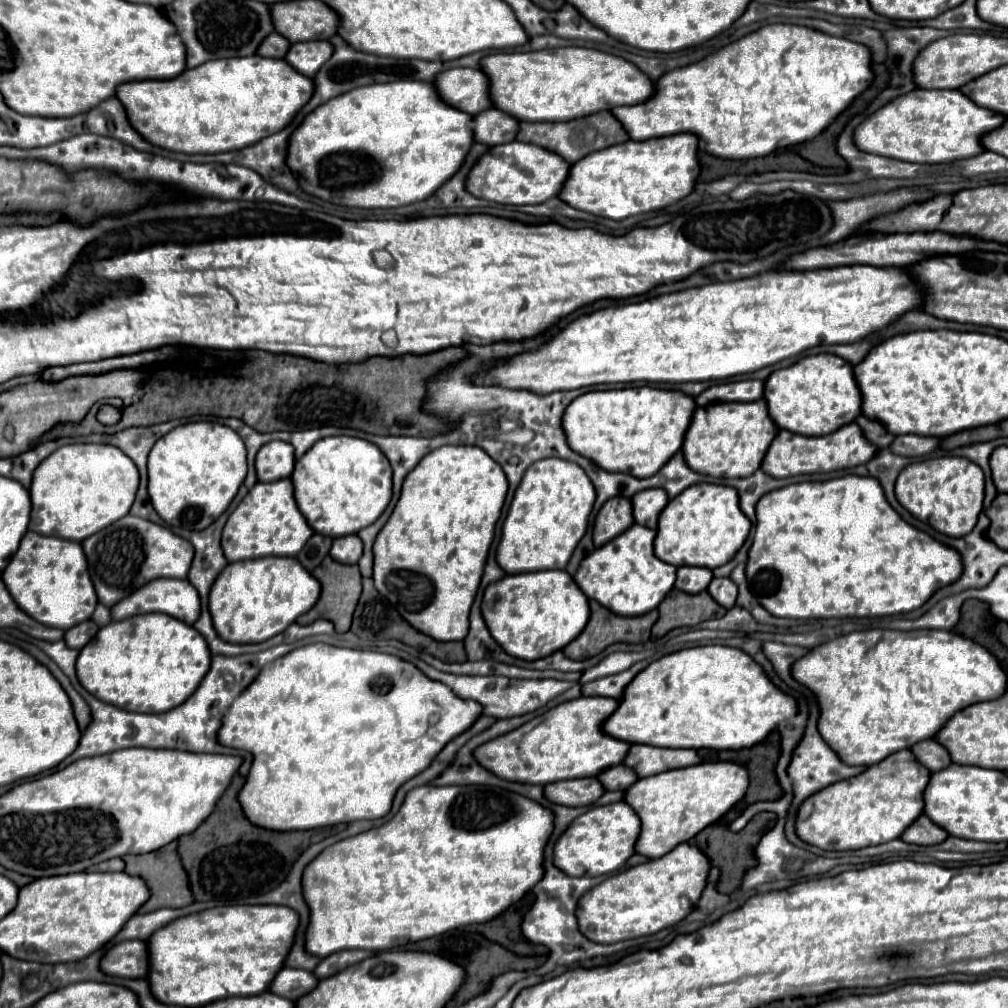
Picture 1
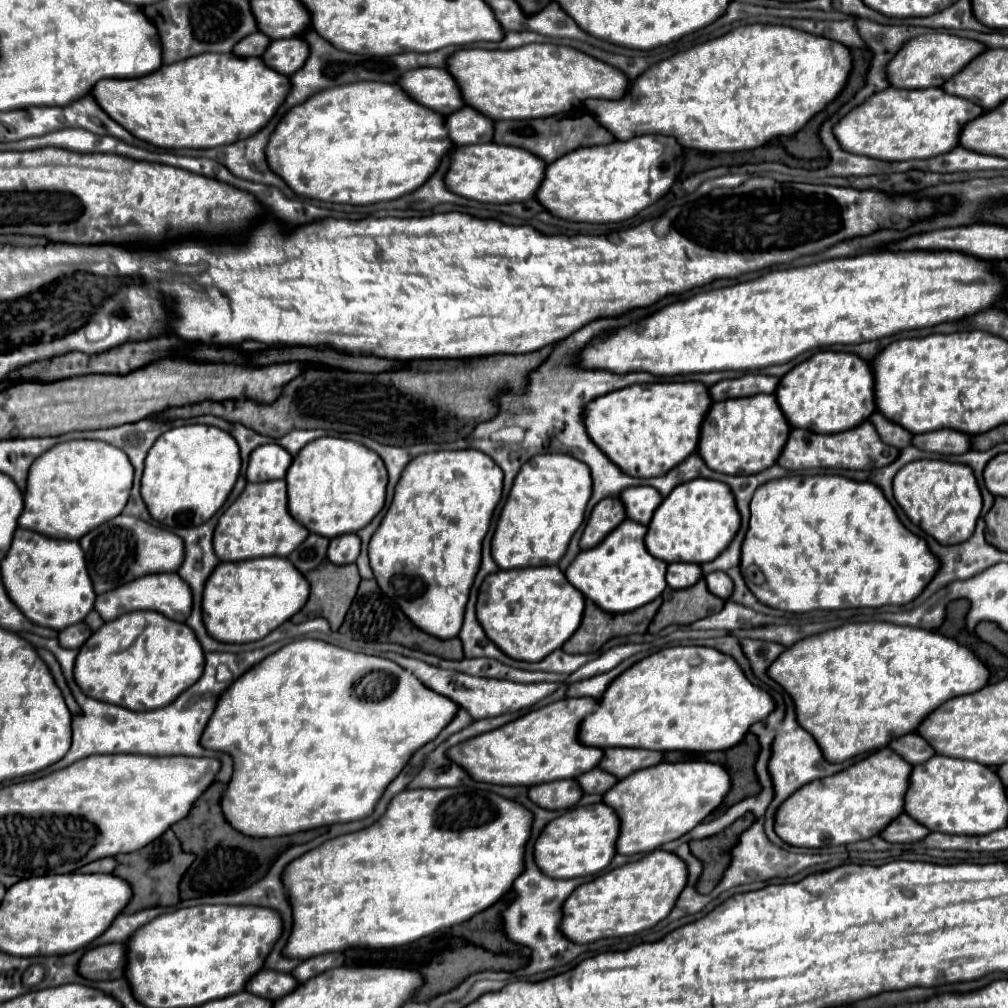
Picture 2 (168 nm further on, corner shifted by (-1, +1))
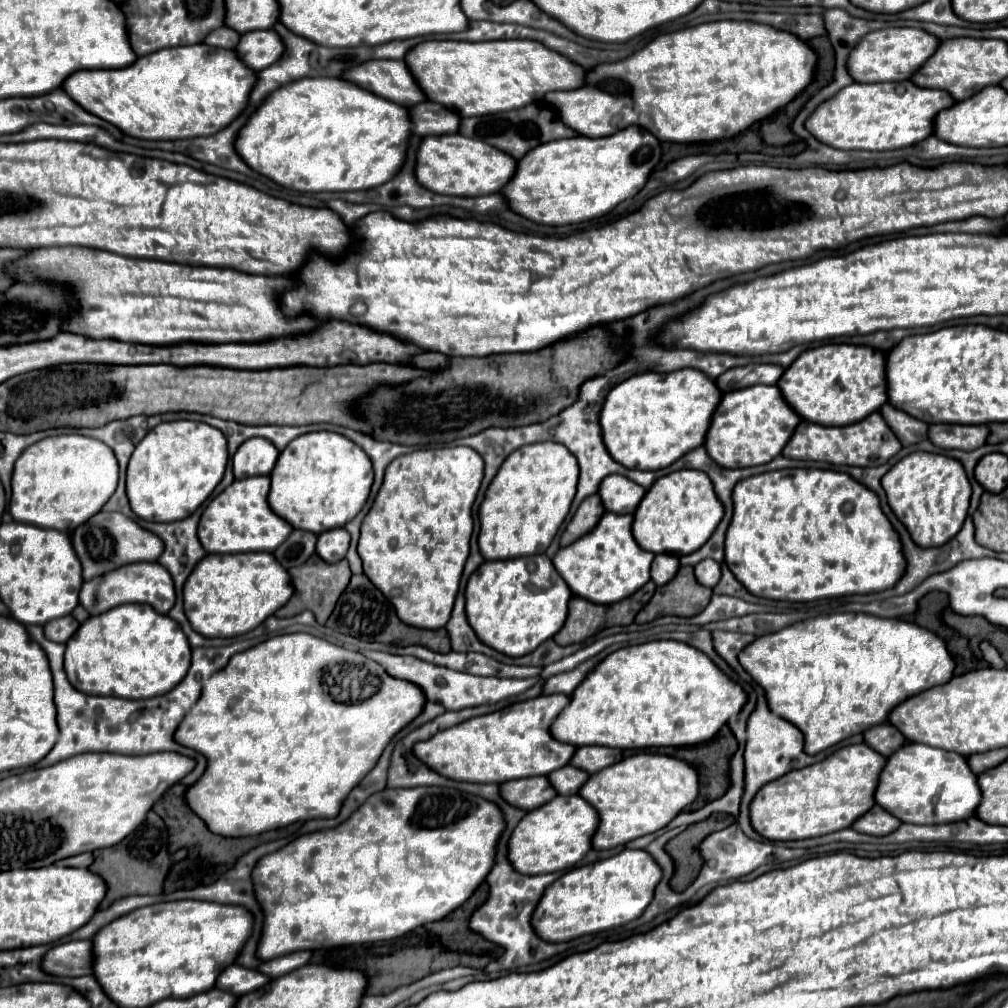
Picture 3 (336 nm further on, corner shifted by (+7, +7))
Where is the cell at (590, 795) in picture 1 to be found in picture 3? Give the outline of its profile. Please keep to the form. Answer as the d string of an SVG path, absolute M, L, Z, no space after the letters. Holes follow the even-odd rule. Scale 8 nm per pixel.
M532 776L504 782L500 786L500 794L516 808L534 810L550 802L558 792L554 790L554 786L550 786L550 780L546 776Z

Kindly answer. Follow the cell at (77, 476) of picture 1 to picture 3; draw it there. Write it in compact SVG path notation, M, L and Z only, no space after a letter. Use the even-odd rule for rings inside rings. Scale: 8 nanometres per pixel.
M62 434L44 438L22 452L12 474L12 498L8 512L14 520L72 532L92 518L110 500L118 486L118 460L96 438Z

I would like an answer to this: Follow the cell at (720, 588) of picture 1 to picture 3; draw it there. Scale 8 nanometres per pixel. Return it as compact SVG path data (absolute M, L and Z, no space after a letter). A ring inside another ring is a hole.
M702 560L700 564L694 566L694 574L696 574L696 580L702 584L702 586L708 586L708 588L714 588L720 580L720 566L718 562L714 560Z

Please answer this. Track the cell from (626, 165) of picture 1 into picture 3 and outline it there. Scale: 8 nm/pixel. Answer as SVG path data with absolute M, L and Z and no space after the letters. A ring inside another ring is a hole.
M638 126L624 128L606 138L566 138L536 146L518 160L514 180L506 184L502 194L510 208L546 226L578 224L600 218L620 202L636 196L648 182L650 172L662 158L658 138Z

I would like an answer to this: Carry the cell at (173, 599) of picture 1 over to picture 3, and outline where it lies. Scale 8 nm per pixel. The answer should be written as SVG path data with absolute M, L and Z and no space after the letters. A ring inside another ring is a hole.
M136 562L122 566L118 570L112 570L110 574L104 574L102 578L94 578L90 582L84 582L80 592L80 604L90 612L90 616L102 614L114 606L126 604L126 602L140 602L150 604L160 614L168 614L176 602L174 592L174 580L170 574L166 574L166 568L158 562Z

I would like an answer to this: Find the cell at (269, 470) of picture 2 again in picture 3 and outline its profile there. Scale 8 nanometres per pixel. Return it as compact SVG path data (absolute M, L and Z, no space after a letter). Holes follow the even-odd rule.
M250 438L236 450L236 454L232 458L234 476L246 478L246 476L270 474L276 464L278 454L280 454L278 448L270 440Z

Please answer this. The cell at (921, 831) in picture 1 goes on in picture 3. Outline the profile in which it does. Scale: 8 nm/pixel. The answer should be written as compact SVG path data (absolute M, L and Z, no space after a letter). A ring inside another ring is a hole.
M872 806L858 822L854 822L854 830L864 832L864 834L874 834L874 836L886 836L892 834L902 822L894 816L890 816L882 806Z

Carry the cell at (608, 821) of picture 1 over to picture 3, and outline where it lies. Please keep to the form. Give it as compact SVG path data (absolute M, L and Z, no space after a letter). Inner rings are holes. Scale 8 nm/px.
M556 796L548 804L532 810L522 818L522 822L512 832L512 838L508 842L508 858L512 866L522 874L544 874L544 872L558 872L558 870L570 870L574 868L590 850L592 850L592 838L598 830L600 816L586 800L576 796Z

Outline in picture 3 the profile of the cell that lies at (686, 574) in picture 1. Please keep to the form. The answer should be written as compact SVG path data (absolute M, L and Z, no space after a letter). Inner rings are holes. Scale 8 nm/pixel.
M656 554L654 562L652 562L652 580L656 586L664 586L668 584L676 572L680 570L680 560L674 554Z

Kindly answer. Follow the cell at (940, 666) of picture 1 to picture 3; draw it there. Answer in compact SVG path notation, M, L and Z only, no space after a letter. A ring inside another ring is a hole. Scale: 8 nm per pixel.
M854 612L826 614L826 616L816 616L816 618L812 618L812 620L808 618L808 620L796 622L796 624L792 624L792 626L788 626L788 628L782 628L782 630L770 634L770 636L760 636L760 638L756 638L748 648L744 648L744 650L740 652L738 660L740 660L742 668L766 690L766 698L768 698L770 710L772 710L776 716L786 718L788 722L792 722L794 726L798 726L798 728L802 730L804 740L806 740L806 744L804 744L806 754L818 754L818 752L822 752L822 750L826 750L826 748L830 748L830 746L836 746L838 742L842 742L842 740L846 740L846 738L850 738L850 736L854 736L854 734L862 734L862 732L866 732L866 730L872 728L872 726L884 724L884 722L888 720L890 712L892 712L898 704L902 704L904 700L908 700L908 698L912 698L912 696L916 696L916 694L920 694L920 692L924 692L924 690L930 690L930 688L934 688L934 686L946 684L946 682L954 676L954 668L956 668L956 664L954 664L950 652L946 650L946 642L944 642L940 636L936 636L934 632L930 632L930 630L926 630L926 628L920 628L920 626L916 626L916 624L912 624L912 622L906 622L906 620L880 618L880 616L872 616L872 614L854 614Z

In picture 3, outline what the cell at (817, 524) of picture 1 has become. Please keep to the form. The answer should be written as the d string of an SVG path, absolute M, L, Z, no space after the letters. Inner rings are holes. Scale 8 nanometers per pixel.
M786 468L786 470L764 472L738 482L738 486L734 488L732 500L734 500L734 518L726 532L726 564L732 570L732 574L738 578L738 582L742 582L744 588L754 596L768 598L768 600L786 600L786 602L812 602L822 598L874 594L878 590L890 590L890 586L894 586L894 582L902 578L902 566L906 566L906 562L902 562L902 546L898 546L898 532L884 516L878 496L870 488L856 482L852 476L844 472L818 470L818 468Z

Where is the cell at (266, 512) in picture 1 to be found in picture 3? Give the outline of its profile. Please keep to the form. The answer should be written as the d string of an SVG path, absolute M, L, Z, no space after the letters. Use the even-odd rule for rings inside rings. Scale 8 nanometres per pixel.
M252 476L234 480L218 494L202 512L198 536L208 554L238 554L238 552L274 552L290 534L292 526L274 514L268 504L270 476Z

